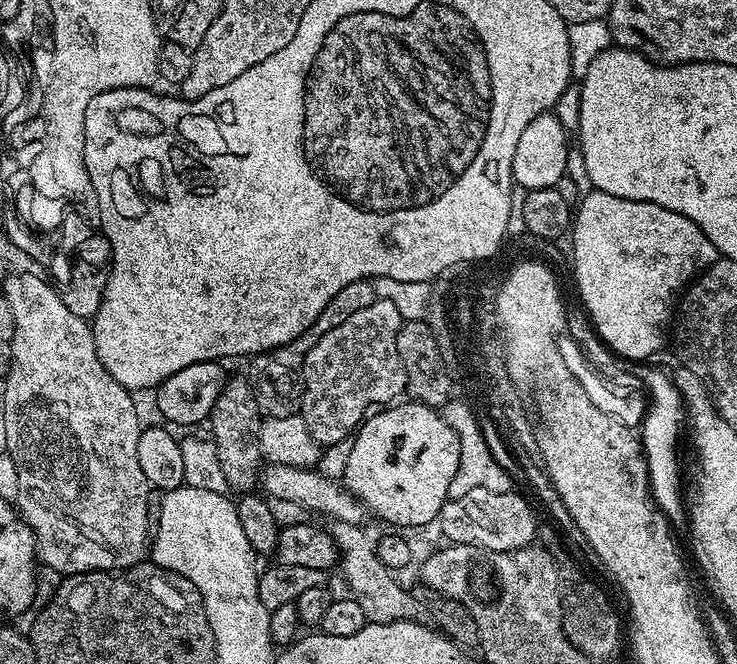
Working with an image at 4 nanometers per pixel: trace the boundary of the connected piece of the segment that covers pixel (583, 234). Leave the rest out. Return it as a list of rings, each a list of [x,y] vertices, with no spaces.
[[[595,190],[585,191],[576,204],[570,225],[571,236],[571,275],[576,278],[574,288],[579,293],[580,303],[602,341],[618,356],[630,361],[647,361],[650,358],[647,356],[654,355],[666,344],[678,297],[687,285],[718,259],[714,242],[710,242],[710,238],[706,238],[706,234],[690,222],[690,218],[674,214],[674,210],[666,210],[657,204],[618,198],[614,194]]]

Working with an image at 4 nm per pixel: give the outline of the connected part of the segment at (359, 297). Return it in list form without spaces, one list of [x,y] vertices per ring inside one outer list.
[[[372,280],[350,282],[350,286],[342,286],[342,290],[338,290],[338,294],[330,298],[330,302],[326,302],[326,310],[322,310],[322,314],[318,314],[310,327],[298,334],[298,338],[294,338],[294,342],[251,357],[249,364],[252,365],[249,366],[246,376],[252,385],[252,393],[260,413],[274,418],[297,415],[304,399],[304,359],[314,342],[318,342],[322,334],[334,330],[334,326],[342,326],[342,322],[346,322],[346,318],[351,318],[353,314],[358,314],[358,310],[366,310],[366,306],[373,304],[376,299],[376,285]]]

